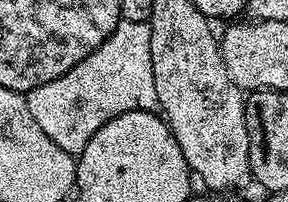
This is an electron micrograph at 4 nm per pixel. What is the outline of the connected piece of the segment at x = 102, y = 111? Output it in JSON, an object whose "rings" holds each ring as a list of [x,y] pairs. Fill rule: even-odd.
{"rings":[[[121,20],[96,50],[83,62],[79,62],[70,70],[63,73],[46,84],[35,86],[25,96],[27,106],[43,129],[43,134],[68,152],[79,154],[91,142],[91,138],[108,120],[115,118],[124,112],[138,110],[153,110],[158,107],[157,95],[155,94],[155,78],[151,70],[151,30],[146,22],[131,22]]]}

